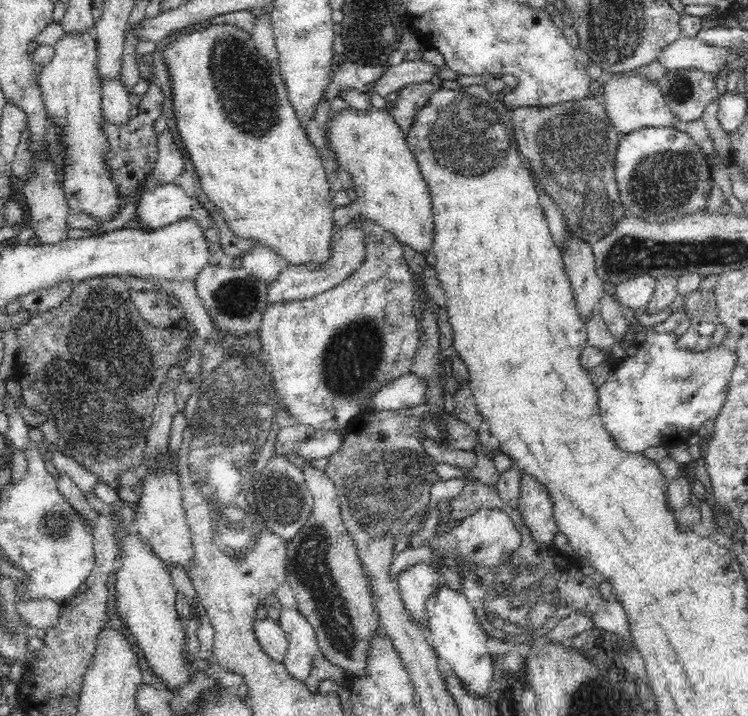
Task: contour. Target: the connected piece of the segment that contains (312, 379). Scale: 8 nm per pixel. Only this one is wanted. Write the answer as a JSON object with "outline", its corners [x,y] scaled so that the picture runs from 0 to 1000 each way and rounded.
{"outline":[[[480,303],[471,304],[469,310],[484,316],[484,320],[489,324],[491,360],[485,372],[468,383],[463,391],[457,391],[455,398],[424,411],[420,416],[409,416],[409,419],[404,420],[374,422],[374,425],[357,427],[345,461],[345,472],[349,473],[352,492],[362,510],[361,521],[365,524],[366,541],[374,554],[374,560],[377,560],[377,566],[380,566],[378,575],[386,584],[398,588],[398,592],[414,594],[420,599],[461,601],[463,595],[479,581],[479,575],[484,575],[484,570],[495,561],[495,556],[505,547],[509,539],[549,520],[548,513],[552,510],[552,500],[560,485],[560,443],[552,436],[556,391],[552,388],[543,362],[540,362],[537,341],[529,335],[524,325],[513,321],[500,309]]]}

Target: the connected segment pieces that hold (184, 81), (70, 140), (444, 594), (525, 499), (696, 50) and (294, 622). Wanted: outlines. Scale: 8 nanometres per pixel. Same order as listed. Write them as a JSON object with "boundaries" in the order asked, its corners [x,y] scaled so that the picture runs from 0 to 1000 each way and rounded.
{"boundaries":[[[[291,34],[291,36],[281,36],[275,42],[267,45],[255,45],[237,53],[217,73],[218,84],[223,91],[226,101],[229,122],[231,128],[231,148],[235,159],[235,172],[238,172],[238,184],[243,191],[249,212],[254,216],[259,233],[265,239],[267,256],[273,271],[289,285],[290,293],[295,293],[299,299],[301,309],[310,320],[310,324],[321,332],[333,332],[346,338],[353,345],[372,353],[377,358],[381,370],[396,373],[398,370],[409,372],[420,367],[420,372],[430,372],[440,366],[445,358],[443,341],[447,327],[447,299],[453,295],[444,285],[444,274],[441,274],[441,257],[439,256],[436,232],[429,222],[425,201],[418,197],[400,170],[396,154],[388,145],[381,124],[381,115],[374,102],[364,89],[354,87],[354,81],[345,73],[337,49],[326,45],[317,36],[306,34]]],[[[126,39],[111,46],[86,46],[71,63],[72,78],[70,84],[56,94],[51,106],[51,116],[60,151],[68,168],[82,179],[82,204],[90,209],[87,214],[86,243],[83,243],[83,261],[90,278],[94,297],[114,296],[132,310],[147,309],[156,303],[168,284],[158,275],[155,256],[150,253],[150,239],[142,230],[139,212],[144,212],[144,190],[136,180],[139,170],[136,158],[135,115],[130,96],[131,63]]],[[[591,814],[570,841],[570,858],[572,858],[572,877],[580,888],[579,906],[584,916],[599,925],[607,937],[607,944],[618,951],[618,958],[623,964],[631,966],[631,972],[648,973],[663,941],[660,918],[651,906],[655,890],[643,877],[624,832]]],[[[701,662],[695,668],[697,694],[691,711],[698,716],[699,733],[707,739],[710,751],[715,757],[729,763],[739,761],[741,751],[746,746],[746,736],[742,732],[739,719],[739,704],[717,668]]],[[[913,50],[889,64],[878,84],[893,99],[928,95],[955,102],[972,88],[971,74],[972,66],[949,64],[932,50],[928,53]]],[[[377,846],[372,869],[386,898],[386,911],[378,929],[394,950],[408,953],[426,911],[420,877],[404,856],[382,846]]]]}

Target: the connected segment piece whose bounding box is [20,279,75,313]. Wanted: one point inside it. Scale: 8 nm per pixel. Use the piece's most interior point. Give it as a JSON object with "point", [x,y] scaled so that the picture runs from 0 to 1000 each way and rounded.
{"point":[51,420]}

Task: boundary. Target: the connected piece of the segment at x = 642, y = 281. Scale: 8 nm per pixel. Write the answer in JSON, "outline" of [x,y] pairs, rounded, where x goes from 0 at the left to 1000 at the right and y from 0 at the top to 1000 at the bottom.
{"outline":[[[868,383],[845,384],[824,398],[822,415],[846,433],[858,433],[872,416],[878,388]]]}

